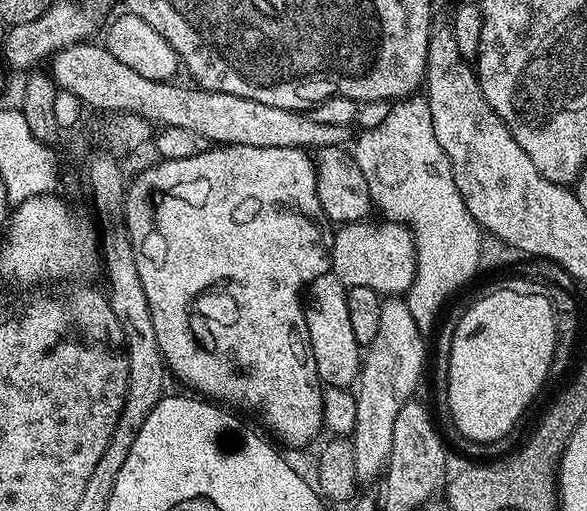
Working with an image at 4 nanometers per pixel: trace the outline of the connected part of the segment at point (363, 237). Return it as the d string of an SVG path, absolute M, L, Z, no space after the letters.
M378 221L371 223L345 223L334 232L331 243L331 271L343 282L343 286L356 287L365 285L365 289L373 289L383 297L403 297L415 280L415 237L408 227L401 223Z

